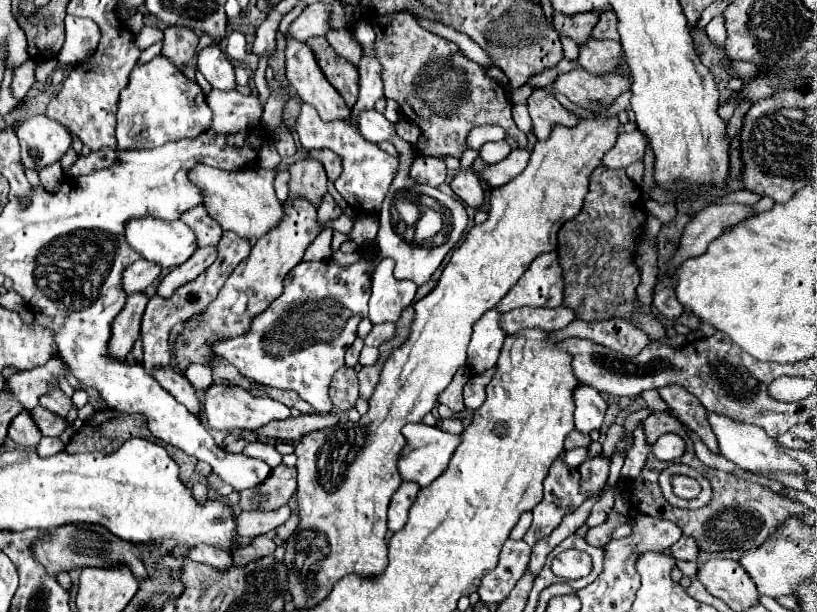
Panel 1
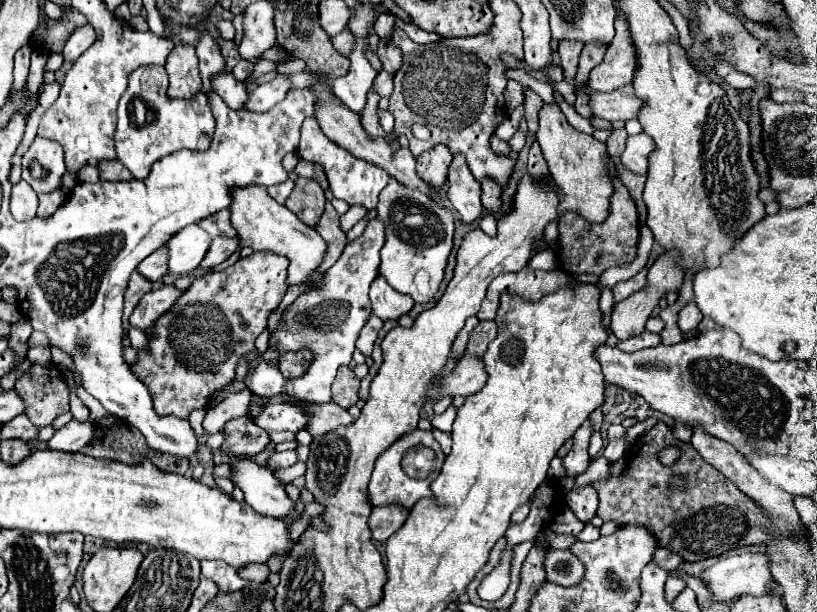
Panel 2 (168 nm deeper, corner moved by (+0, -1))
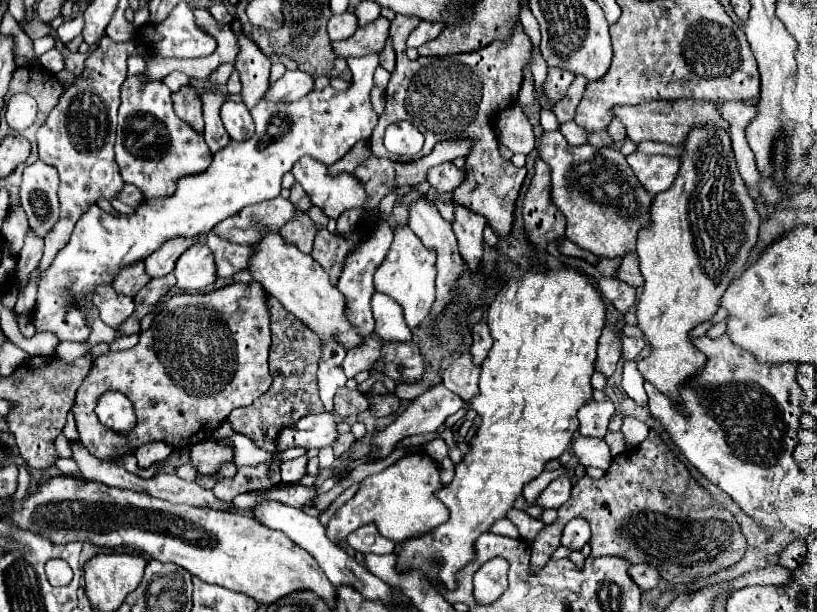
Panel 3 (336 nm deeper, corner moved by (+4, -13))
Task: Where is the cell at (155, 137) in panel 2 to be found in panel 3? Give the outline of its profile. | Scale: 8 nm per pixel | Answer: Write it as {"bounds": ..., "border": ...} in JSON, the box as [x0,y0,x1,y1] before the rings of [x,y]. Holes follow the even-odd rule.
{"bounds":[116,59,212,199],"border":[[[142,59],[128,61],[128,77],[122,85],[122,103],[118,109],[116,129],[116,161],[124,183],[136,185],[144,199],[164,197],[174,191],[174,181],[184,175],[202,173],[212,161],[212,153],[202,133],[192,131],[174,115],[170,89],[162,81],[144,81],[146,63]]]}

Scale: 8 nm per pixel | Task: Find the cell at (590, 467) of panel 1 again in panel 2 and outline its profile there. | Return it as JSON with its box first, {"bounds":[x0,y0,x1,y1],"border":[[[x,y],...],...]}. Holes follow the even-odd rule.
{"bounds":[566,485,598,523],"border":[[[584,485],[576,489],[576,495],[574,491],[570,491],[566,495],[566,503],[582,523],[590,523],[590,519],[596,515],[598,509],[598,495],[596,491],[592,491],[592,487]]]}

